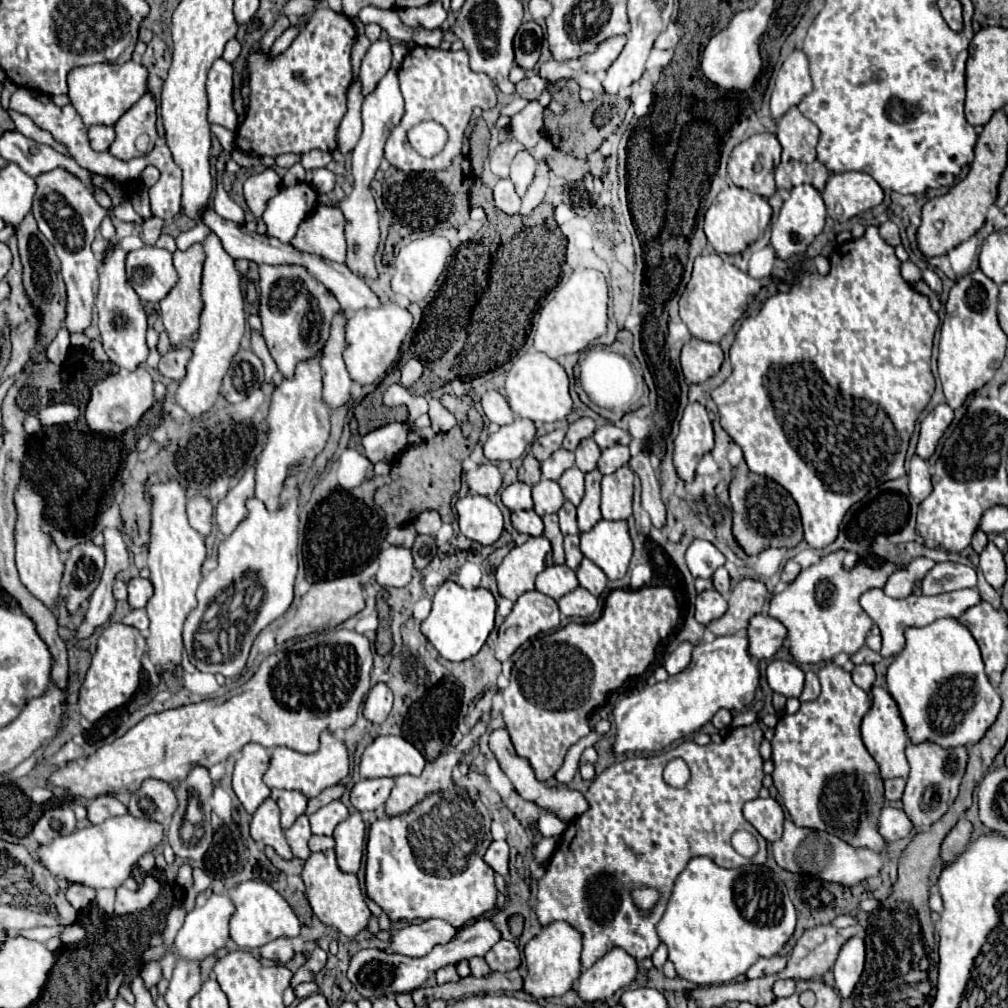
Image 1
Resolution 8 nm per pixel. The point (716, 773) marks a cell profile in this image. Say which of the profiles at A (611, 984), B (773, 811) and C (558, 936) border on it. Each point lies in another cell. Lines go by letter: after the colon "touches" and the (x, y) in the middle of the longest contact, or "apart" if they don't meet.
A: touches (608, 952)
B: touches (749, 822)
C: touches (575, 929)

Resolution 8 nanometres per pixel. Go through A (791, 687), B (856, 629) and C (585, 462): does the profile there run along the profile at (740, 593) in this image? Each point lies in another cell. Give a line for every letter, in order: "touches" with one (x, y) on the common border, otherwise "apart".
A: apart
B: touches (766, 602)
C: apart

